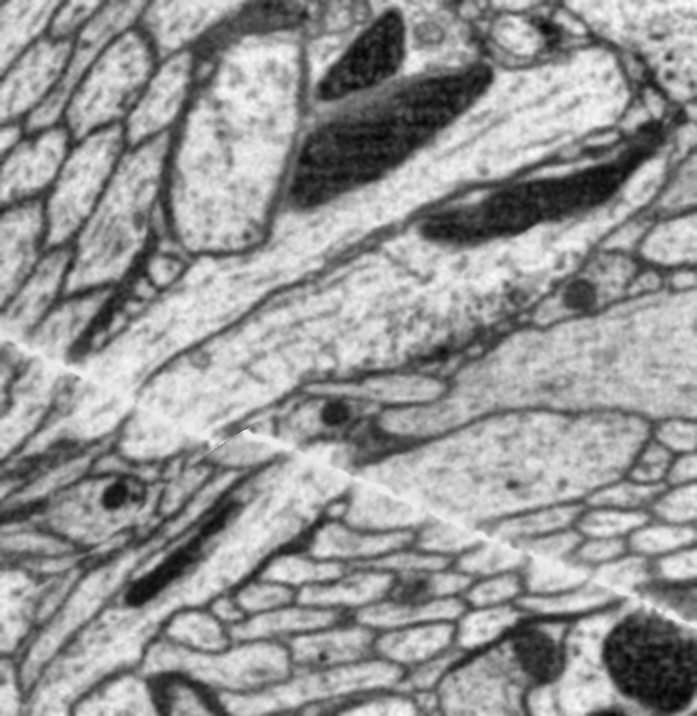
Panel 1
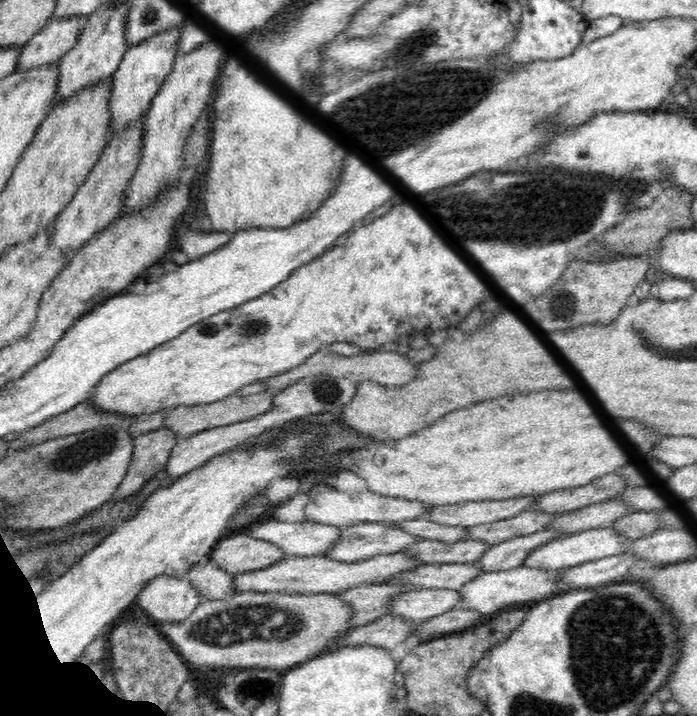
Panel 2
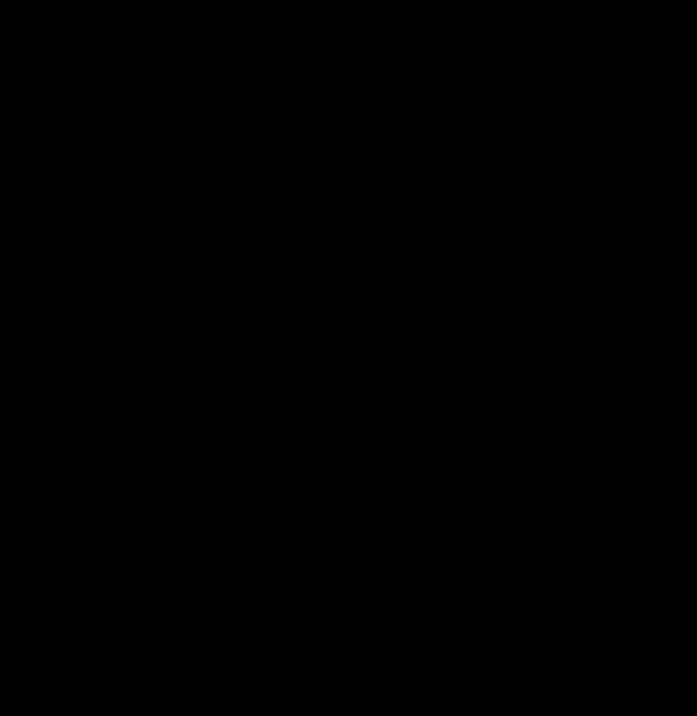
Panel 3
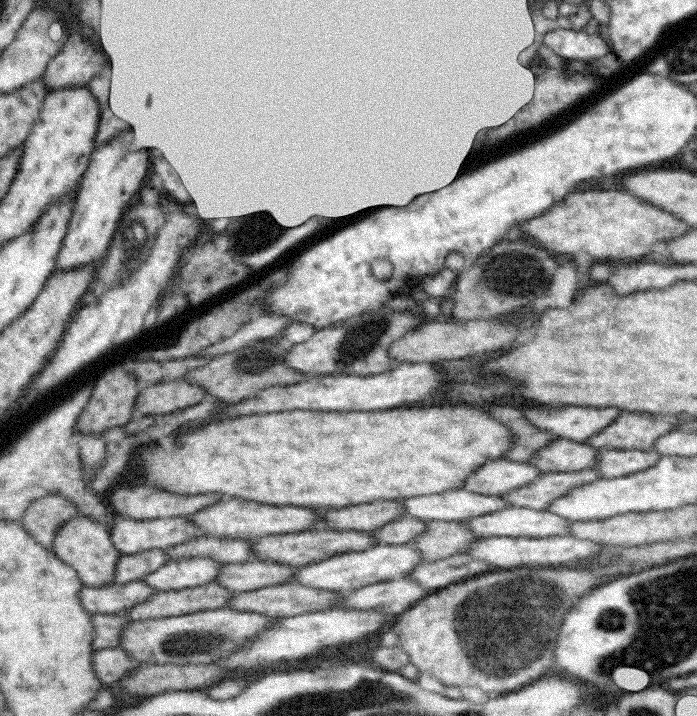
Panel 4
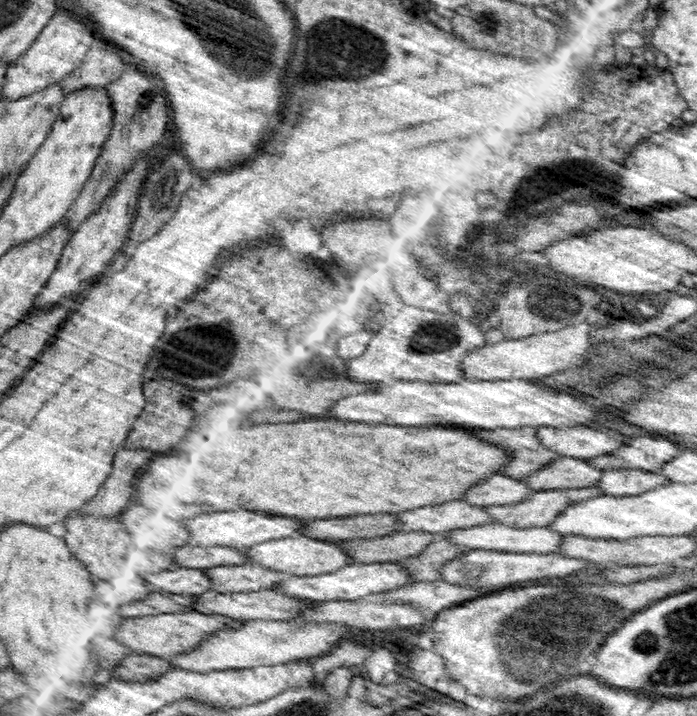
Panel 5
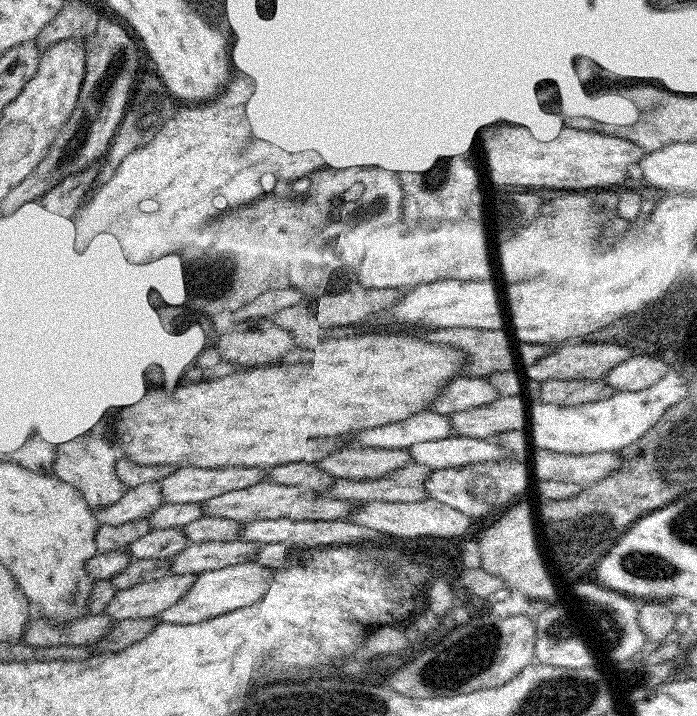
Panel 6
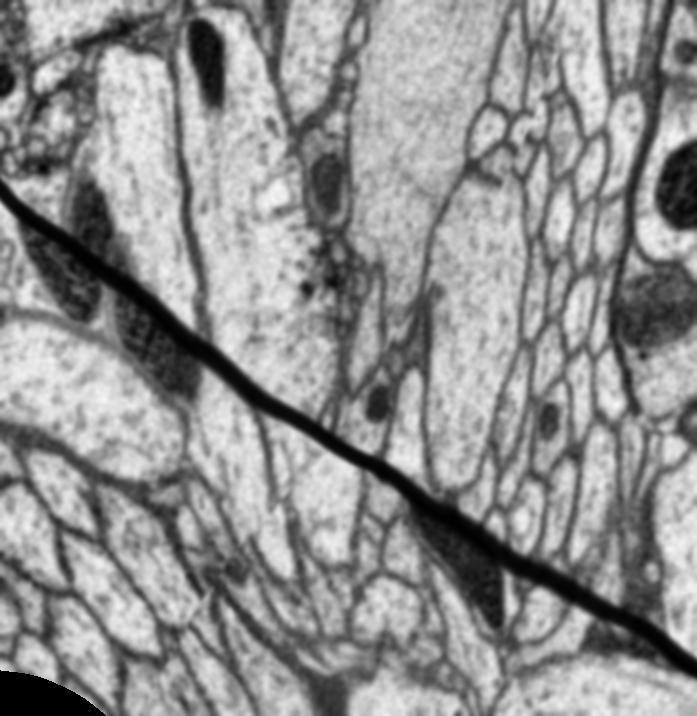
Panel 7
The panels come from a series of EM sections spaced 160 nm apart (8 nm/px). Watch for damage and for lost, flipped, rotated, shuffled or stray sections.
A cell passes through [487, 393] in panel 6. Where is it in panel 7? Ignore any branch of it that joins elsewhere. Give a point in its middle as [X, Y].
[538, 182]

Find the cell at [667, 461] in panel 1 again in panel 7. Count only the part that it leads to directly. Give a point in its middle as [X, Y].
[502, 163]

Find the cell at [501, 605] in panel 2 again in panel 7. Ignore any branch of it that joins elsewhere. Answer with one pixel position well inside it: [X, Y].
[612, 387]

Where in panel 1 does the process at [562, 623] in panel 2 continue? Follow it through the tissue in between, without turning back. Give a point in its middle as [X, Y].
[647, 666]

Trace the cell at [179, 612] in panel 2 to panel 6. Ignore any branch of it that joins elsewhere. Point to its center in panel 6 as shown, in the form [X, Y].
[91, 465]

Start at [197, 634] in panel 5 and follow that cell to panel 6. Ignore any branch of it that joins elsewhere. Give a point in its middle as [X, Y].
[151, 599]

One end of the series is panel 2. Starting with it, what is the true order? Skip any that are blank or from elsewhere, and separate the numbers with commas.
2, 1, 7, 4, 5, 6

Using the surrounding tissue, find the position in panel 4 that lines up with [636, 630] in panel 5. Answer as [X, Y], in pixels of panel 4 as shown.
[615, 604]

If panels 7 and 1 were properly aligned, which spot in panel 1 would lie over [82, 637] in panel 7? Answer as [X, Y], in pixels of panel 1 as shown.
[11, 204]

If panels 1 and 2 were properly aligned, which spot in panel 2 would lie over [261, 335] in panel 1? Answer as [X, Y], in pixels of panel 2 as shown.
[298, 297]

